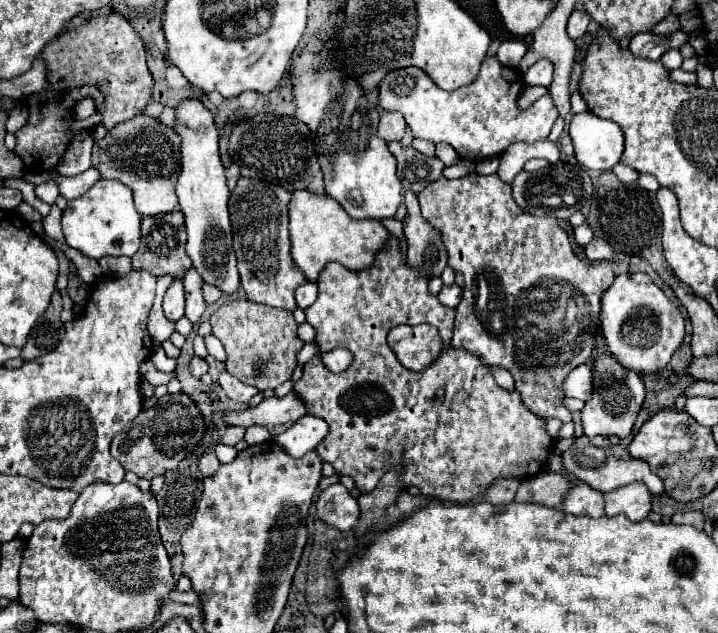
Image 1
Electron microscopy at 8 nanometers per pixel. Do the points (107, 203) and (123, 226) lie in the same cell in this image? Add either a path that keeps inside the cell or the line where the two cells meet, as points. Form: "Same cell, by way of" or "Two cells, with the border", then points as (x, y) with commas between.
Same cell, by way of (122, 220)

